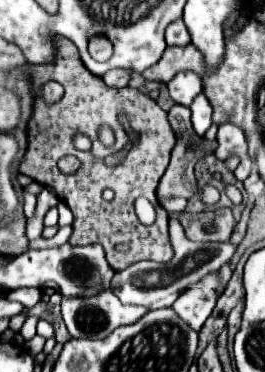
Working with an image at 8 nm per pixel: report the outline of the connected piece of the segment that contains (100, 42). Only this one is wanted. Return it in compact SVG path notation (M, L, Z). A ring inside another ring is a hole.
M94 36L94 42L90 42L88 50L90 50L90 56L92 56L94 60L104 62L104 60L108 60L110 54L112 54L112 44L110 44L104 36Z

